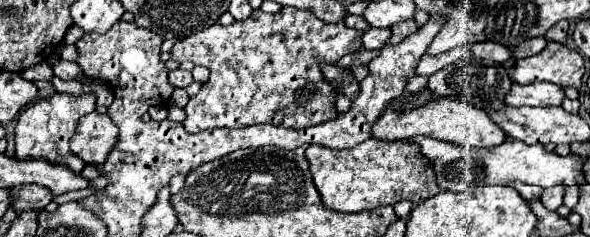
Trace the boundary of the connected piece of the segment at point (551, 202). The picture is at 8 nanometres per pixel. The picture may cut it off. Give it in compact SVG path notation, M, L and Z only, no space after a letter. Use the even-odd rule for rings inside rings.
M551 187L551 189L545 189L543 195L541 195L541 203L543 203L547 209L556 211L563 205L563 193L565 193L563 187Z

